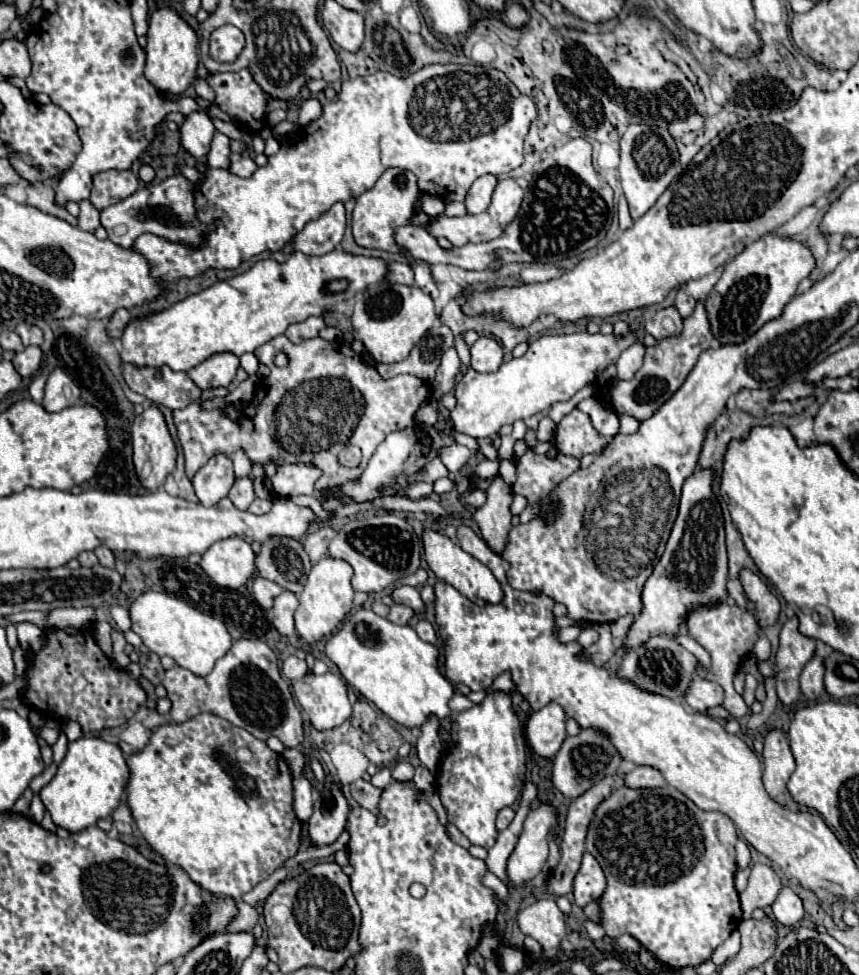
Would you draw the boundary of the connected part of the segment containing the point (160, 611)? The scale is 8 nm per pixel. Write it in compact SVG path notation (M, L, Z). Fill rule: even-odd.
M149 590L141 594L133 602L129 614L133 620L133 632L141 636L143 644L151 652L159 656L171 656L177 666L187 668L197 676L207 676L213 670L213 664L223 658L233 644L233 638L221 620L191 608L179 598L161 592Z

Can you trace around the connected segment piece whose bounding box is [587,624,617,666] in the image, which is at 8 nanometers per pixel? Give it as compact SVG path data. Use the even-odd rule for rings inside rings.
M597 624L597 632L601 634L599 642L595 642L593 646L587 648L587 658L593 660L595 664L607 664L613 654L615 654L615 644L613 644L613 636L611 636L611 630L609 630L609 624Z

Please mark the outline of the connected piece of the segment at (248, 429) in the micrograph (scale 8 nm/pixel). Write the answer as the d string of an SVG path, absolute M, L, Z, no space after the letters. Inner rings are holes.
M277 336L269 342L265 342L263 346L259 346L253 354L261 364L269 366L271 374L257 388L255 398L239 410L237 420L231 420L223 408L205 410L201 406L203 400L209 400L215 396L225 398L229 394L227 388L205 390L203 396L199 396L199 400L195 400L195 404L189 404L187 408L181 408L181 410L173 410L173 422L175 422L177 436L179 436L183 454L185 454L185 472L187 472L189 480L195 476L195 472L203 464L207 464L207 460L211 456L215 456L219 452L229 456L237 450L243 450L247 454L247 458L251 460L251 464L265 466L265 464L273 462L275 466L279 466L279 464L303 462L303 464L317 466L323 472L317 488L323 492L323 490L327 490L327 486L337 486L351 478L357 478L365 470L377 444L381 444L389 432L413 426L415 424L413 414L429 398L429 386L423 380L419 380L417 376L409 376L409 374L401 374L391 380L383 380L377 374L377 370L373 366L367 366L361 360L361 356L357 352L353 352L353 348L349 344L345 344L343 340L327 342L323 338L311 338L311 340L303 340L301 344L293 344L287 340L287 336ZM279 352L283 352L289 360L289 364L285 368L277 368L273 364L275 354L279 354ZM343 444L355 444L361 448L363 460L357 468L343 468L337 462L337 454L343 448Z

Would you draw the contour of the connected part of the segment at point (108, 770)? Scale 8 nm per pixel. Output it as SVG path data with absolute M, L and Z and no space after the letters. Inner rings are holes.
M83 735L75 742L69 742L67 754L57 768L53 780L41 790L41 800L51 812L57 826L79 832L101 818L109 818L113 810L121 804L123 790L129 782L129 768L123 752L117 744L105 742L101 737Z

